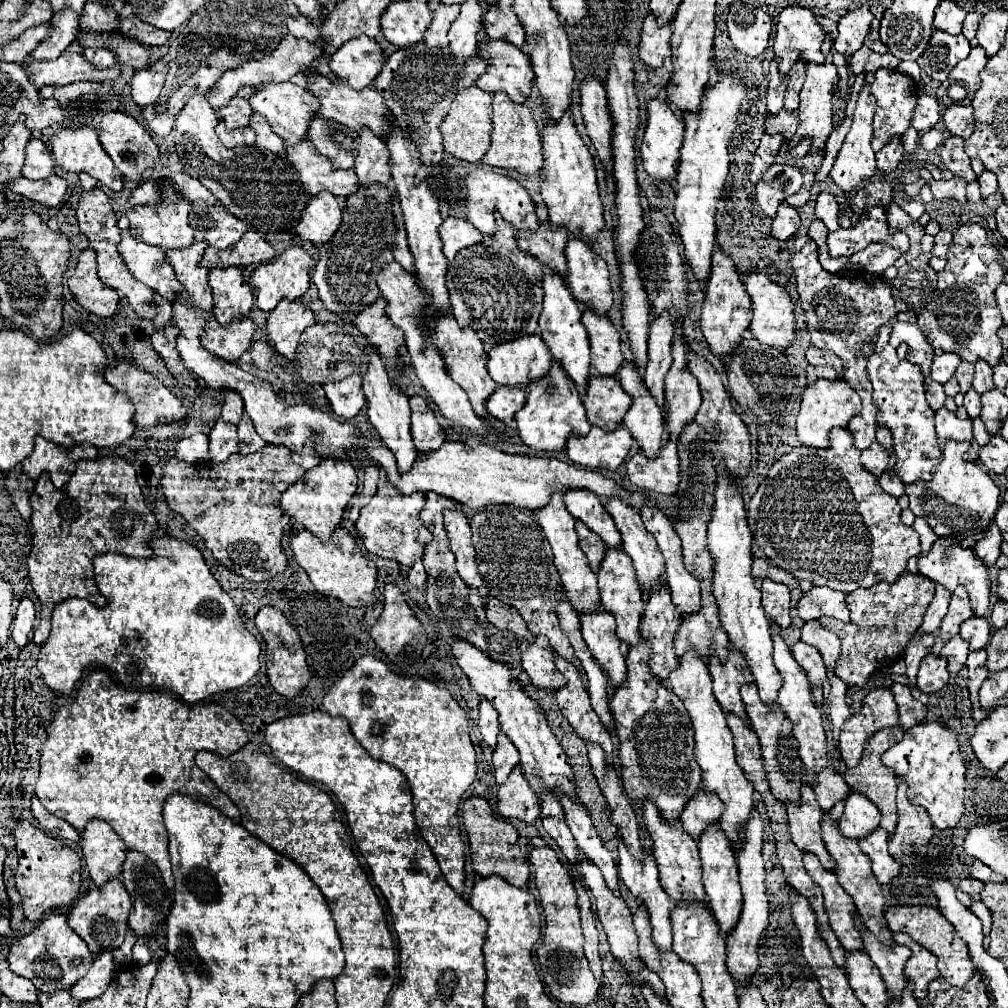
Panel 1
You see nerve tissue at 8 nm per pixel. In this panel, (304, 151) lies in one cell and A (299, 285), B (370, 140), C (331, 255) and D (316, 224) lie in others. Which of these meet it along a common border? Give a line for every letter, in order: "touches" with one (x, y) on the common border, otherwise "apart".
A: apart
B: touches (356, 176)
C: touches (352, 193)
D: touches (328, 192)

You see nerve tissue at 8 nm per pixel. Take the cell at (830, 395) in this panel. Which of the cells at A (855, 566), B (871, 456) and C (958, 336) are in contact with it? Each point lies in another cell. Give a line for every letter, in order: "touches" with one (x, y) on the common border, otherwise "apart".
A: touches (829, 440)
B: apart
C: apart

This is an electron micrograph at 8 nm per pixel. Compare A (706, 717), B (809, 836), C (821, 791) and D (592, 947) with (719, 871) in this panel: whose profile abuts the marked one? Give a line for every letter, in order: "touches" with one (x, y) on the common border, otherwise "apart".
A: touches (724, 832)
B: apart
C: apart
D: apart

